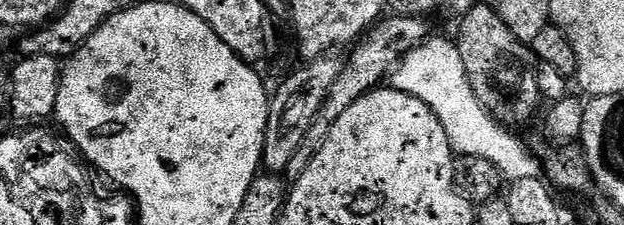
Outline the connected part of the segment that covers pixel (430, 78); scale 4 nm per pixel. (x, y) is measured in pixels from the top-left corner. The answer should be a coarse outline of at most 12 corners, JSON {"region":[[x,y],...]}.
{"region":[[450,39],[397,63],[392,89],[432,110],[457,154],[509,184],[542,173],[469,87]]}

